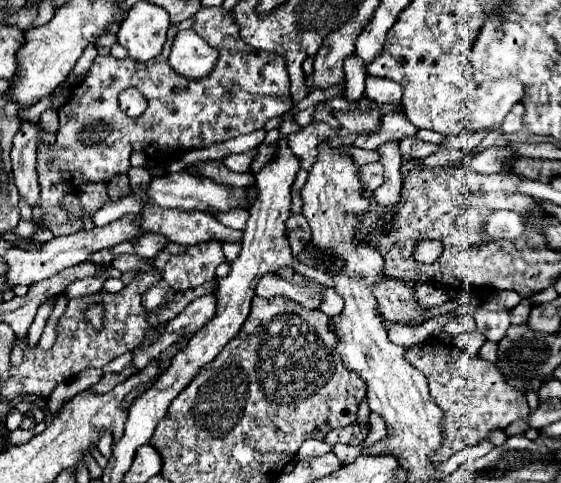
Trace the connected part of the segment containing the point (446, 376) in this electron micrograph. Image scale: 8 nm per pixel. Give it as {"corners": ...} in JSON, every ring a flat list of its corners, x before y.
{"corners":[[428,338,408,348,406,360,414,364,414,368,422,370,422,374,428,378,430,394,444,412,442,430,445,439,431,456,434,462,444,462,456,452,478,444,492,430,504,430,514,420,526,418,530,414,526,396,506,384,494,362,486,362,480,356,470,356,452,342]]}

